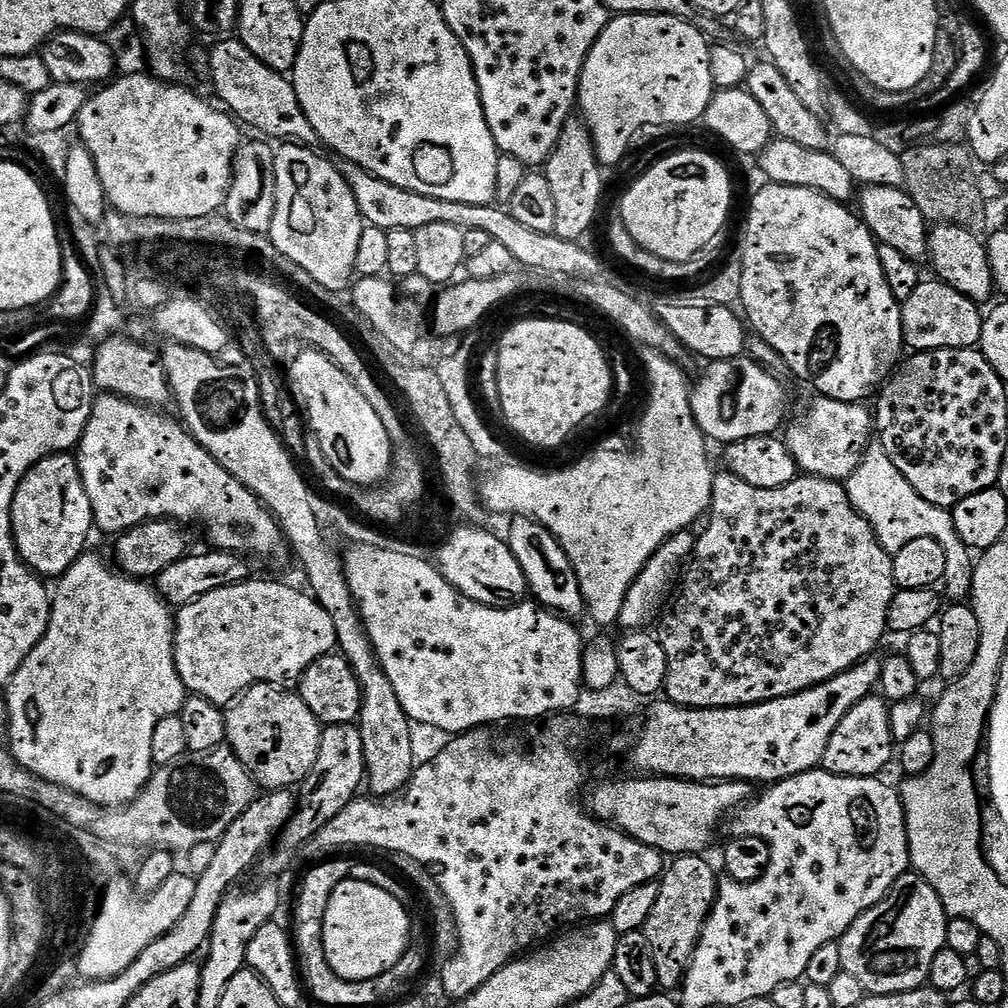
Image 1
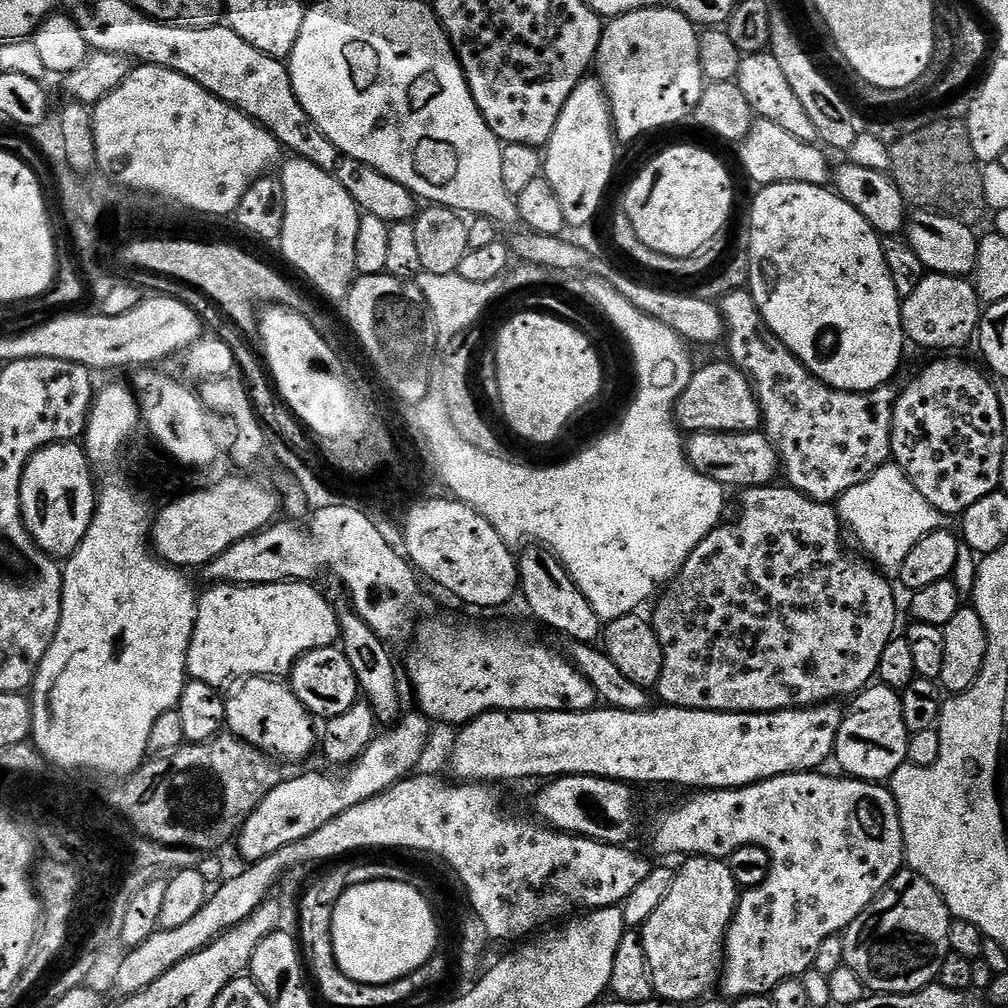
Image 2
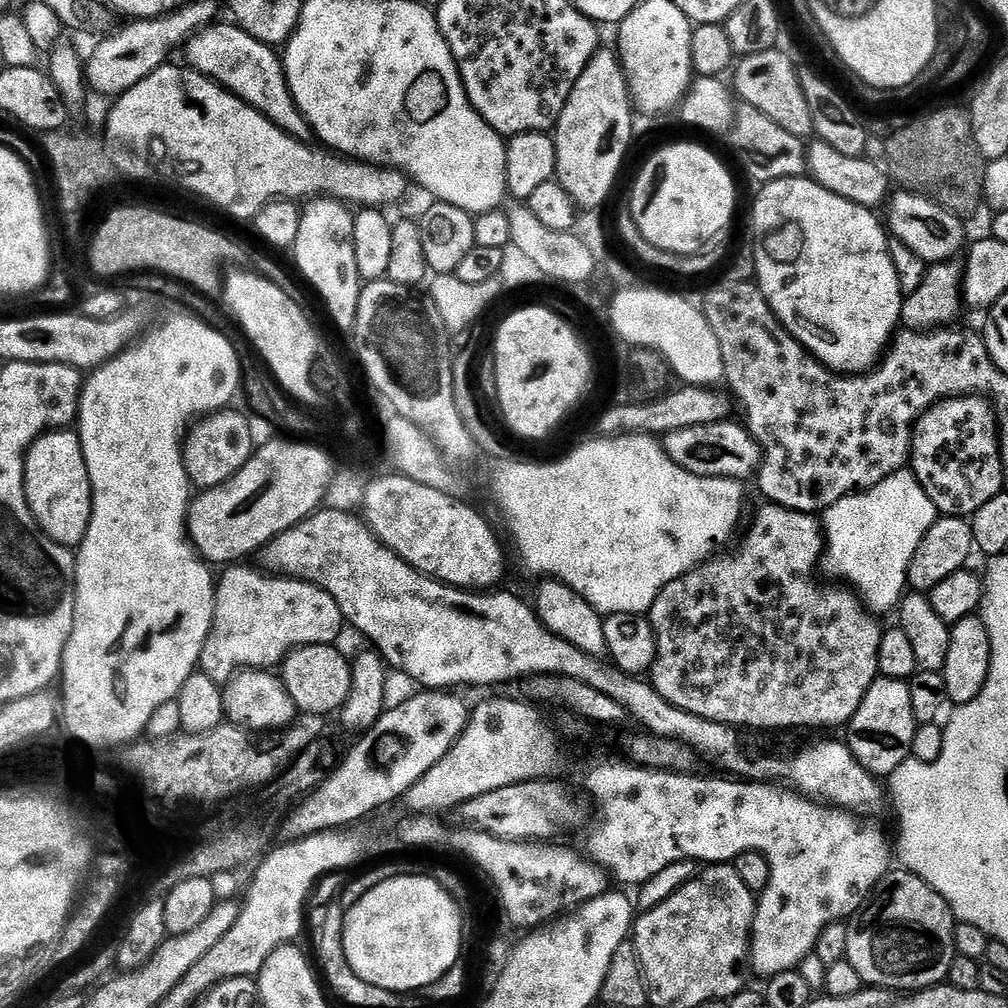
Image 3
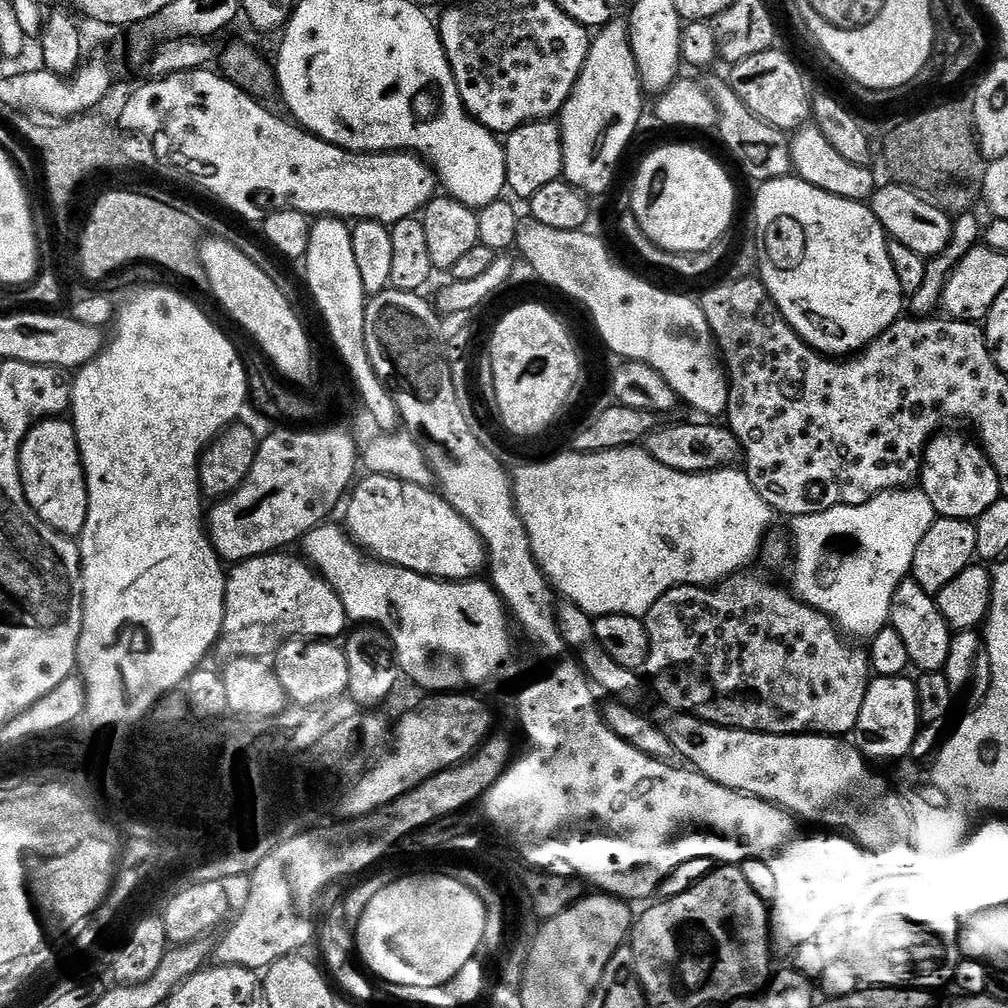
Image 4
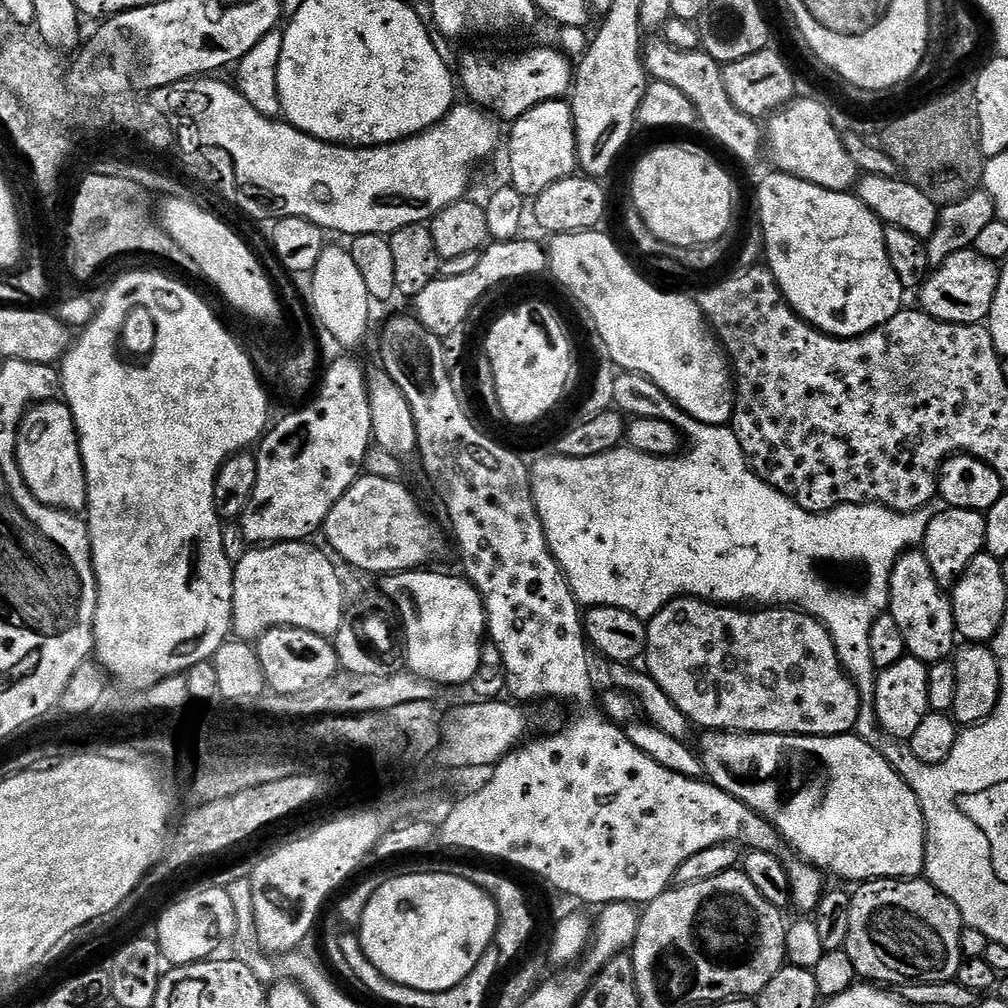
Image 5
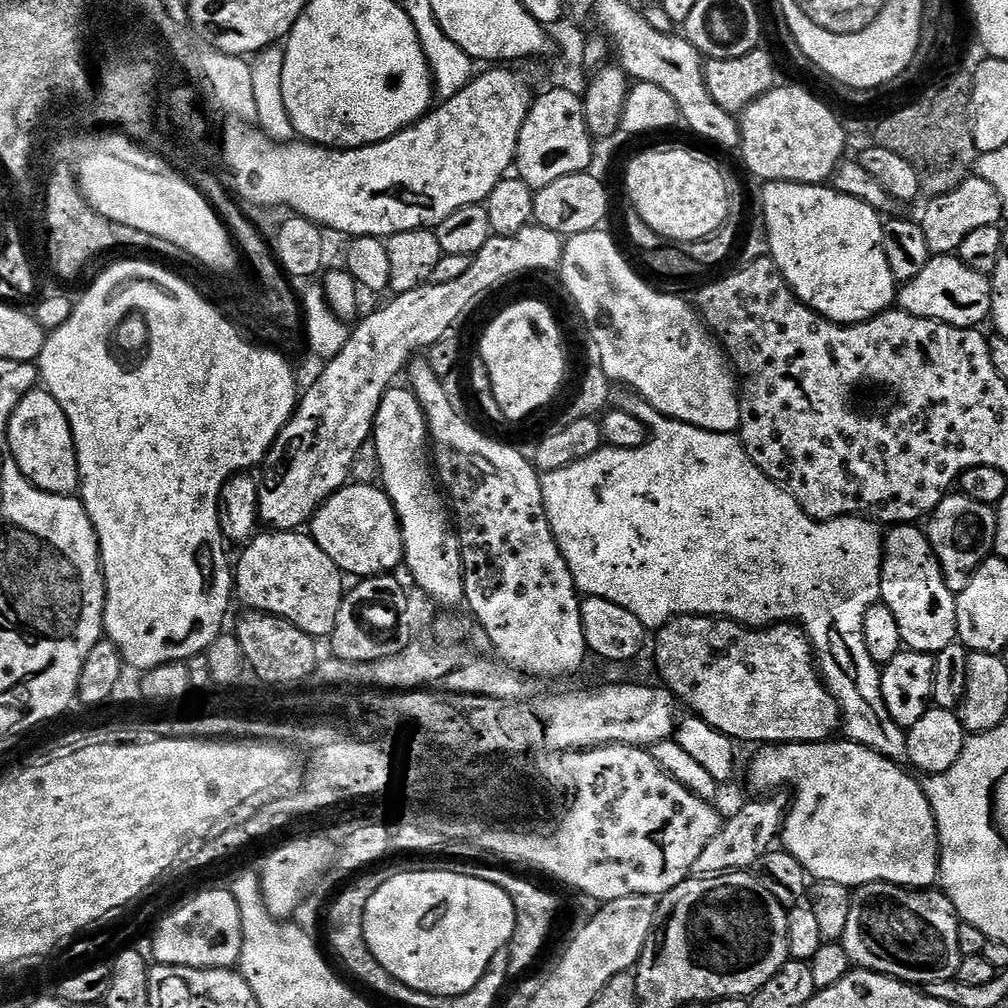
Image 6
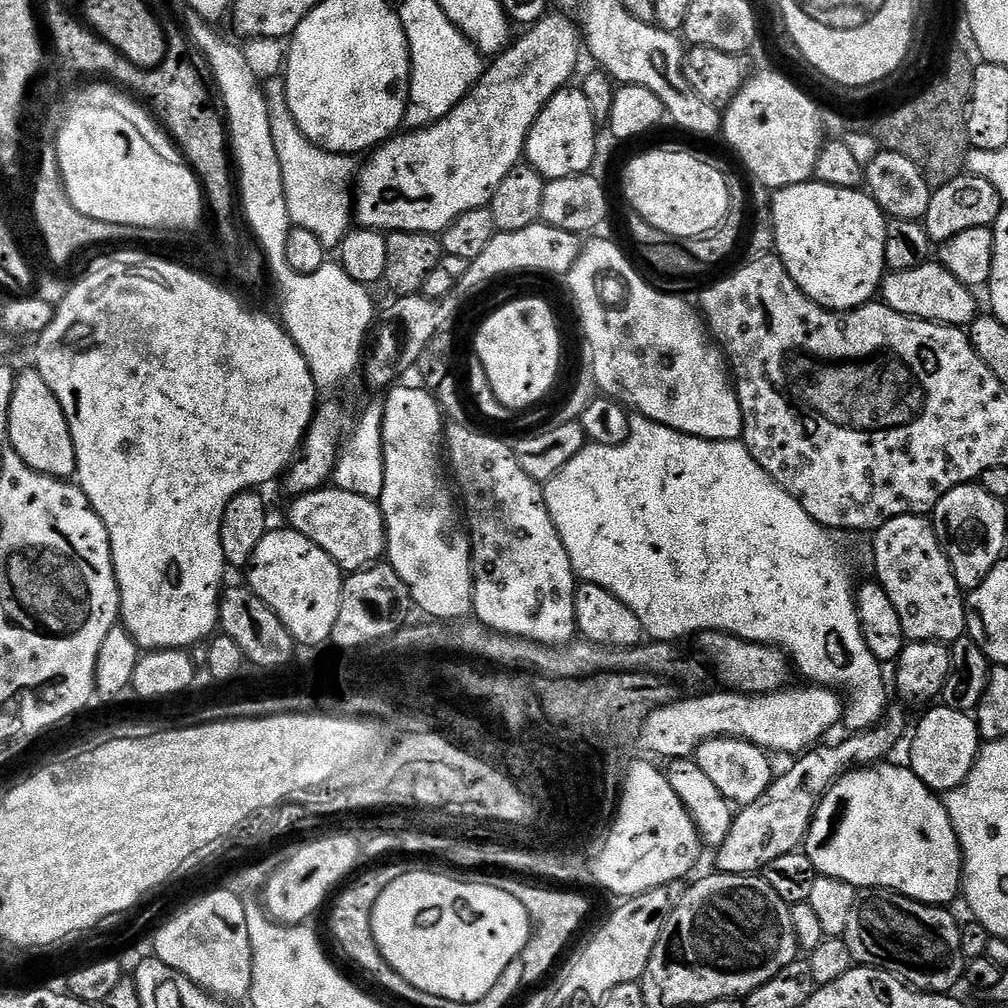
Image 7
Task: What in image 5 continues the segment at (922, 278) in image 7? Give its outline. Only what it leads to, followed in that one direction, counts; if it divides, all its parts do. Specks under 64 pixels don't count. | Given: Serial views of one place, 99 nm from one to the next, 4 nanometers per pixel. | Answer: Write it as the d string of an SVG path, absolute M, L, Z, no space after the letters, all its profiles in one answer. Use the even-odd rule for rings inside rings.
M975 247L967 248L958 254L950 254L946 262L935 265L929 271L927 280L918 289L919 307L927 316L933 316L943 324L984 324L990 314L999 281L997 261L982 258Z

